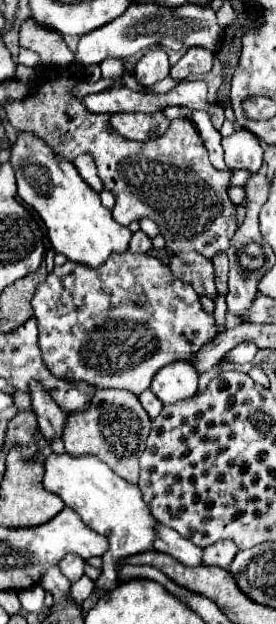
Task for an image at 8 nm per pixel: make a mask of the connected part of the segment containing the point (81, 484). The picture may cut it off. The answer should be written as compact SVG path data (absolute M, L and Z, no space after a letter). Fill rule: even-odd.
M51 451L45 457L43 465L45 465L43 489L59 495L67 507L75 509L81 515L81 521L89 529L109 539L109 551L103 555L103 573L95 581L93 589L93 593L107 593L109 587L105 585L115 583L115 563L121 557L131 557L135 553L143 553L153 547L157 521L151 517L139 487L123 481L119 475L111 471L109 465L105 465L93 455L71 457L67 451L65 453Z

